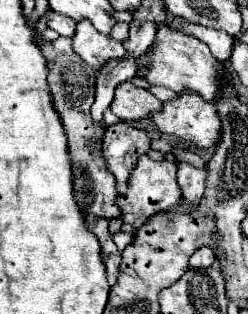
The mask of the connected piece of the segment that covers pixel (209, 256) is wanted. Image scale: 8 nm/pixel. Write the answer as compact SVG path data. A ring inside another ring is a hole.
M199 247L191 259L189 259L189 269L207 269L215 261L215 253L211 247Z

